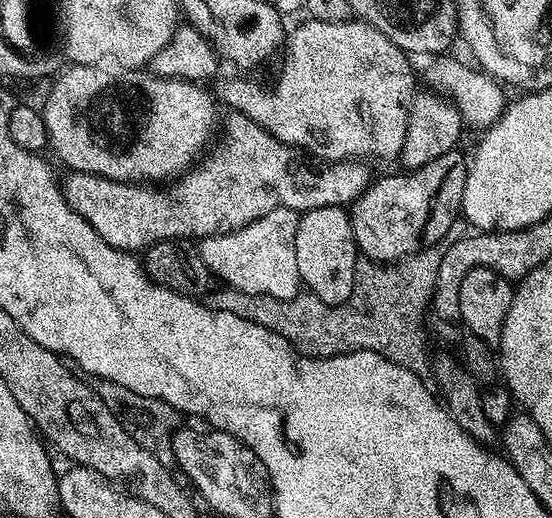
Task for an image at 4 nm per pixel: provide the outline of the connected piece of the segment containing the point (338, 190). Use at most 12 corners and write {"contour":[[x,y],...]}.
{"contour":[[232,112],[167,188],[74,170],[106,244],[233,234],[279,206],[347,207],[363,161],[325,162]]}

